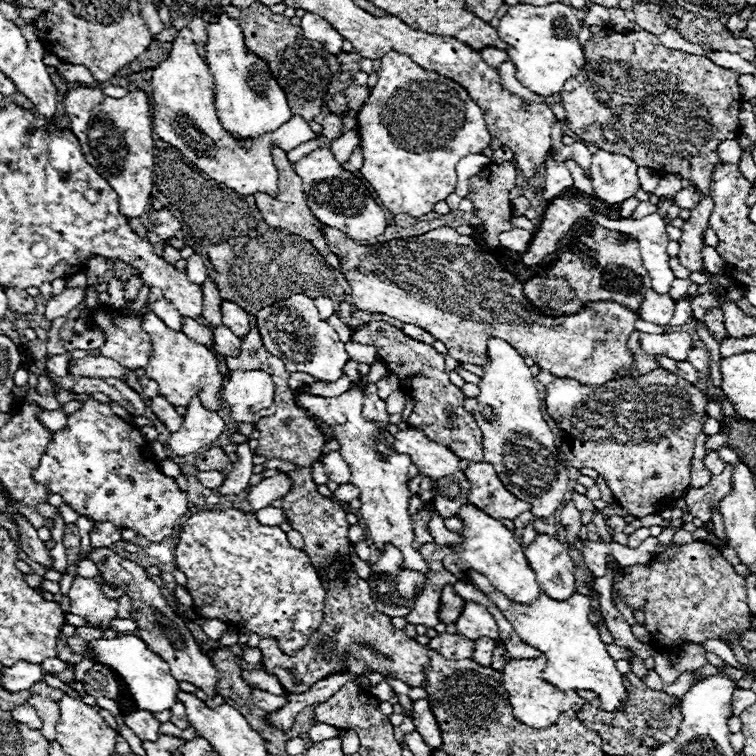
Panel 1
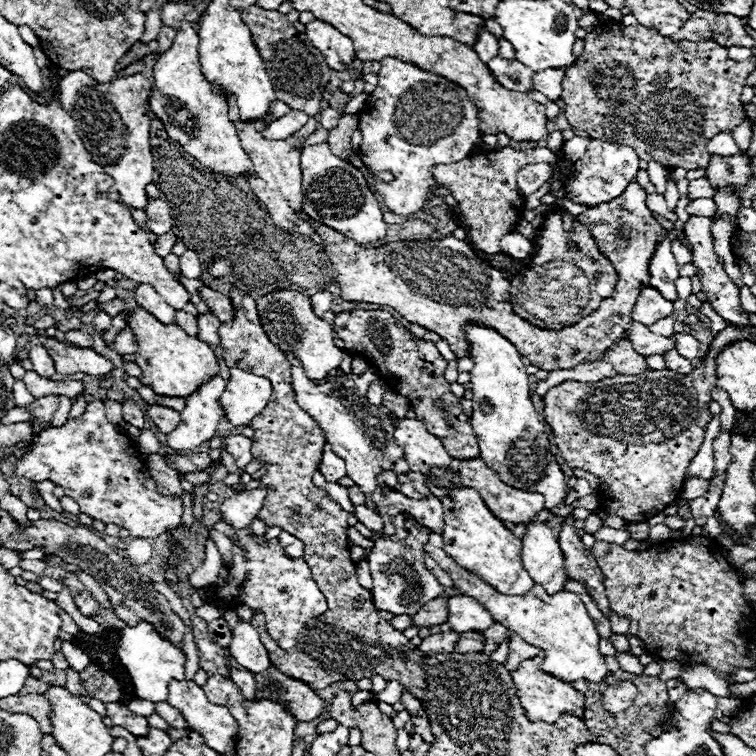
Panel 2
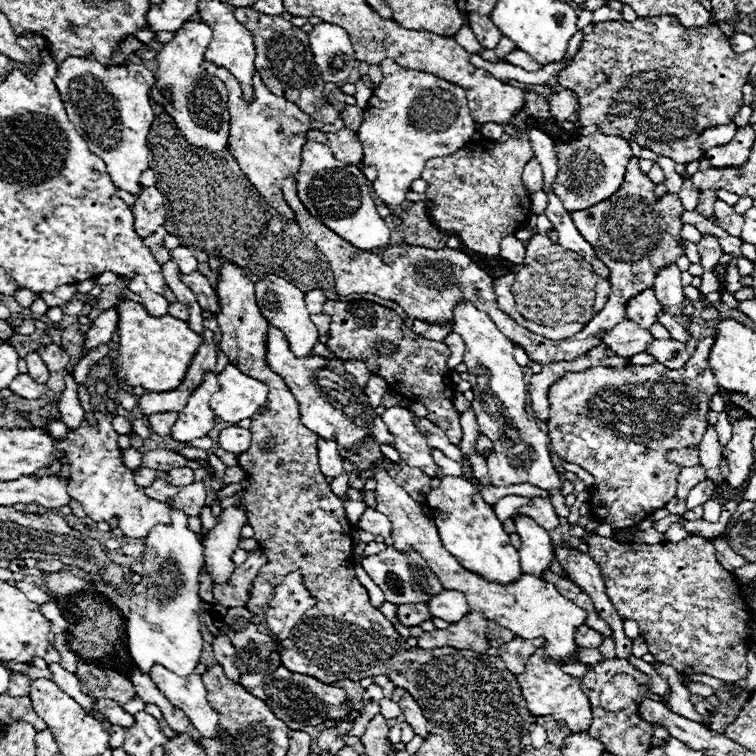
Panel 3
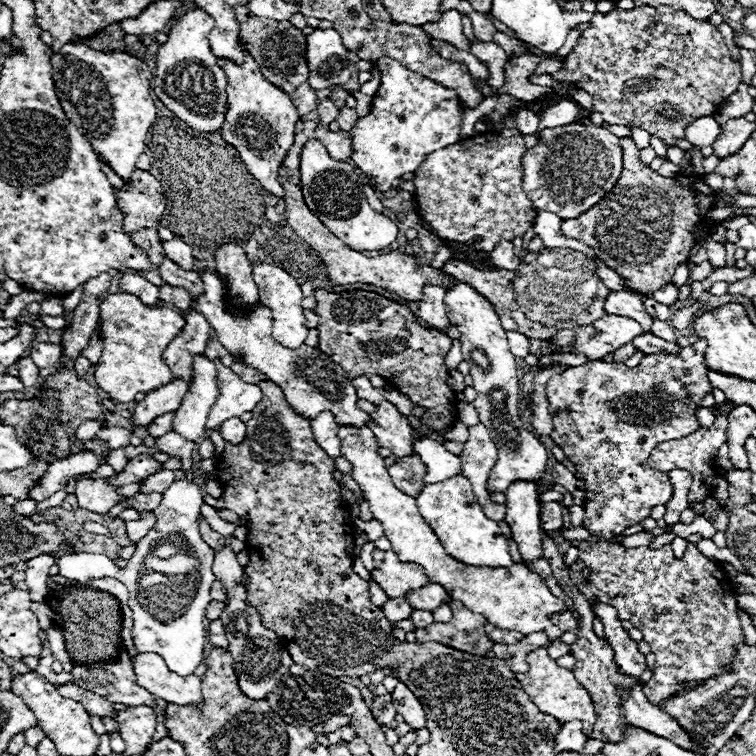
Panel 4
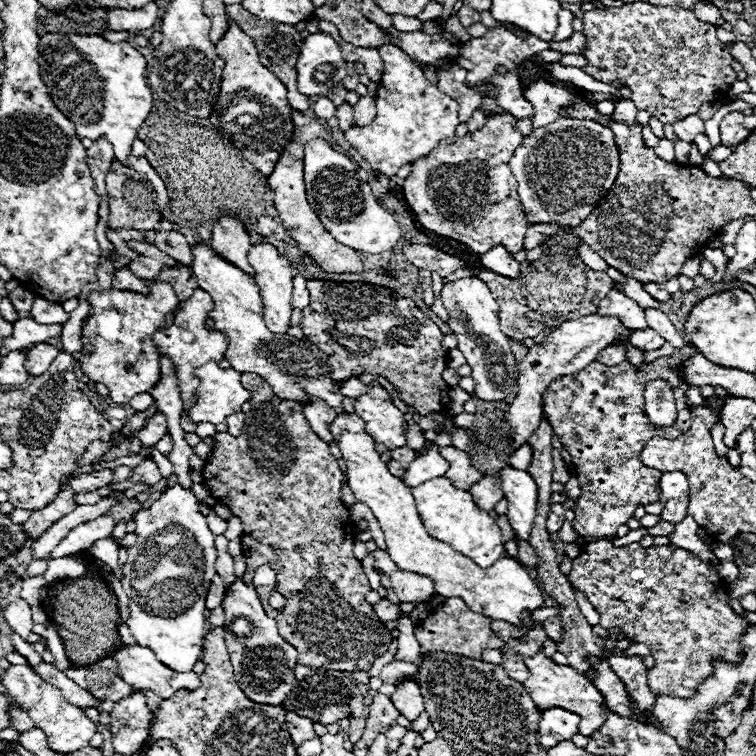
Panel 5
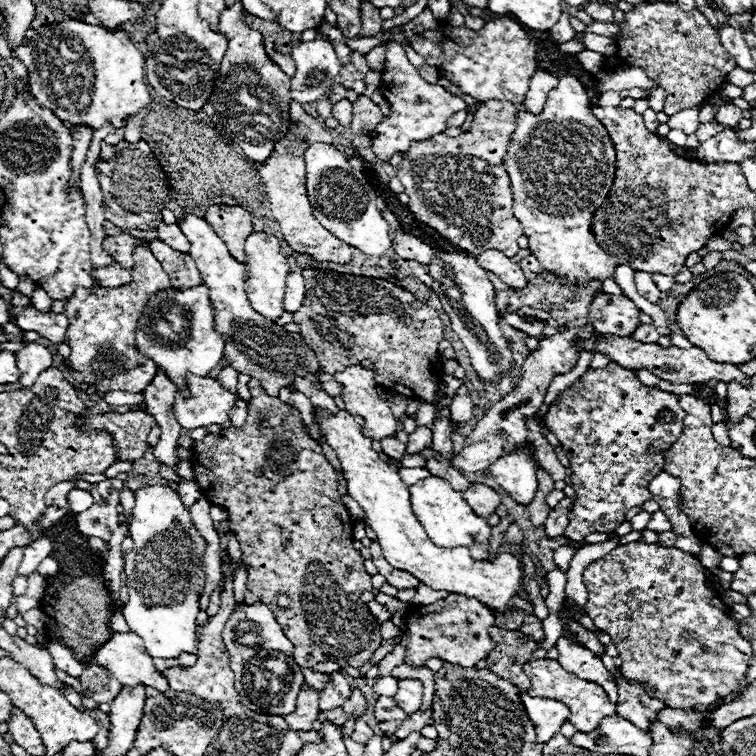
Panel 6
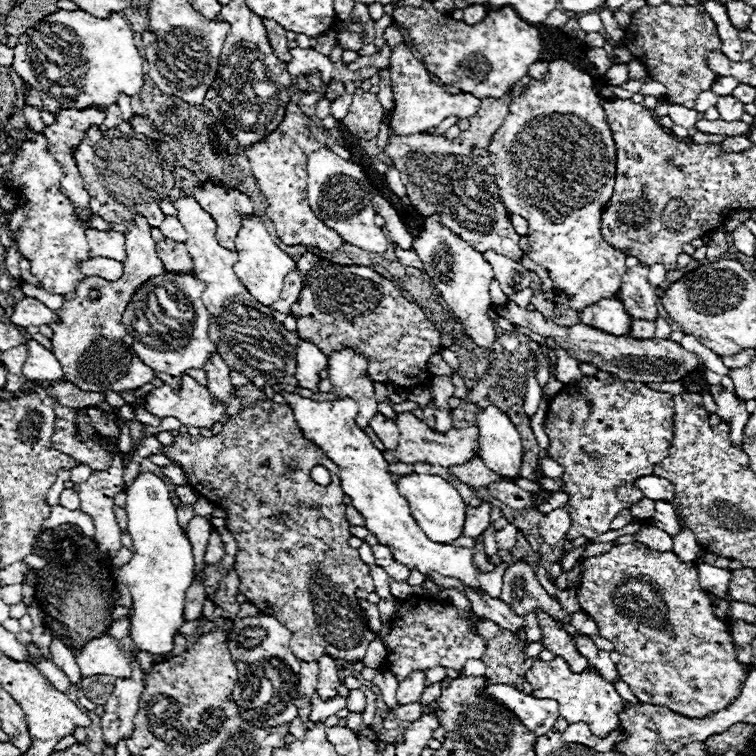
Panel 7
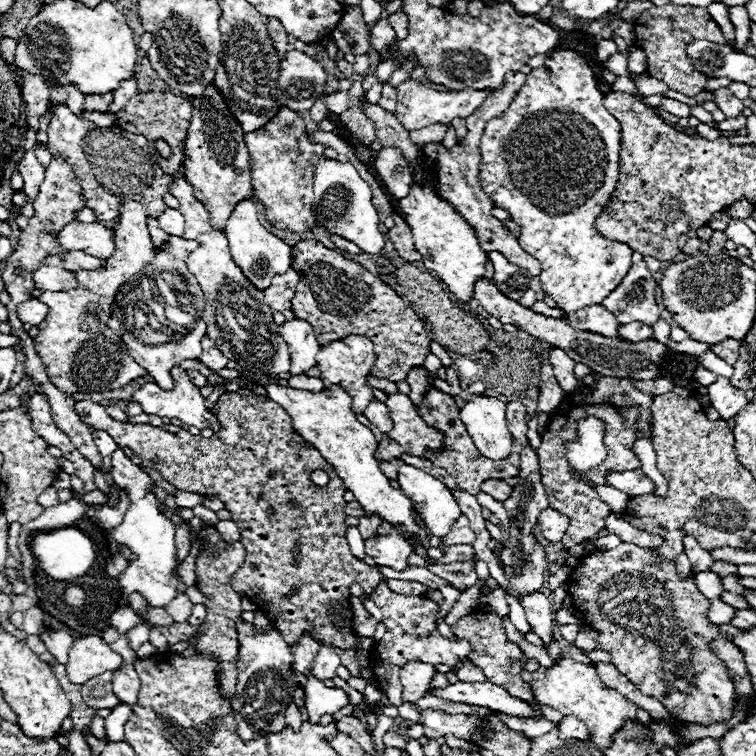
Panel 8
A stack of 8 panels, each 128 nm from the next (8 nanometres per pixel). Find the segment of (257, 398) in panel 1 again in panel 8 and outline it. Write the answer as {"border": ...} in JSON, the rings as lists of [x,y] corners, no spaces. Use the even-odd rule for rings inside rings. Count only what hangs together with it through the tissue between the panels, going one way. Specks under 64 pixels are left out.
{"border":[[[176,366],[172,368],[174,390],[162,390],[154,382],[144,384],[132,394],[132,402],[138,402],[144,414],[156,414],[160,418],[178,418],[186,426],[196,426],[198,430],[208,428],[204,418],[206,406],[200,390],[188,380],[186,372]]]}

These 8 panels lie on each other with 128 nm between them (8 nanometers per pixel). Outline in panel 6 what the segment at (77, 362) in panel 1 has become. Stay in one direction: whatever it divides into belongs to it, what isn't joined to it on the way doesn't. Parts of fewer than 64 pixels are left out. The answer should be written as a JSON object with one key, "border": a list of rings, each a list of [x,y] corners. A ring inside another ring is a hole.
{"border":[[[34,342],[32,344],[26,344],[22,350],[14,352],[14,356],[18,360],[16,362],[16,366],[20,370],[20,380],[18,382],[22,384],[22,388],[32,386],[36,382],[38,374],[42,370],[50,368],[52,362],[54,362],[50,350],[44,348],[44,346],[40,346],[40,344],[34,344]]]}

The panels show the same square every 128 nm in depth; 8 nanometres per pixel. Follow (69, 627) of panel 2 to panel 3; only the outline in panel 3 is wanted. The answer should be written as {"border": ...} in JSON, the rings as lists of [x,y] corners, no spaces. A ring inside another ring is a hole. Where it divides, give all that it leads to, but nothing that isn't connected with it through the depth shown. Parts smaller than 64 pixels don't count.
{"border":[[[46,602],[46,604],[40,604],[40,612],[44,612],[44,616],[56,626],[56,630],[58,632],[66,632],[66,628],[68,628],[68,622],[64,620],[64,616],[62,616],[62,610],[58,608],[58,604],[56,602]]]}

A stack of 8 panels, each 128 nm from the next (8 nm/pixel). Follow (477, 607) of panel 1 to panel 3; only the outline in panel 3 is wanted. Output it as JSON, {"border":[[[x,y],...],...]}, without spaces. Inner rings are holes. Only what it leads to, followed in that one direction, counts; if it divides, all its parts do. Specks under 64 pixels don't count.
{"border":[[[444,590],[444,592],[440,592],[440,596],[432,598],[428,602],[428,610],[434,618],[442,618],[450,624],[458,622],[466,612],[470,612],[464,594],[452,592],[452,590]]]}

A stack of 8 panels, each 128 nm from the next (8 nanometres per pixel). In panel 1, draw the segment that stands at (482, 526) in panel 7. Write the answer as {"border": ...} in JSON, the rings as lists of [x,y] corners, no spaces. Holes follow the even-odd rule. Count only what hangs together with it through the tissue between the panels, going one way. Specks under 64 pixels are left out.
{"border":[[[488,338],[486,344],[488,364],[482,366],[484,376],[480,376],[478,384],[478,408],[472,412],[484,436],[484,460],[494,466],[508,492],[520,500],[528,500],[532,512],[538,512],[534,516],[546,518],[566,502],[564,494],[570,490],[568,470],[558,458],[554,434],[542,418],[542,400],[524,358],[506,340]]]}

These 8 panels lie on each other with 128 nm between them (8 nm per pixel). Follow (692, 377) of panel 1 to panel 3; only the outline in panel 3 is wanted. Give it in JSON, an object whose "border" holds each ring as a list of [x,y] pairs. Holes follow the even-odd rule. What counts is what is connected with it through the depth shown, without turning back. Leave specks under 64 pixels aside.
{"border":[[[652,340],[648,344],[648,354],[656,356],[666,368],[682,368],[688,362],[688,350],[682,342],[678,340]]]}

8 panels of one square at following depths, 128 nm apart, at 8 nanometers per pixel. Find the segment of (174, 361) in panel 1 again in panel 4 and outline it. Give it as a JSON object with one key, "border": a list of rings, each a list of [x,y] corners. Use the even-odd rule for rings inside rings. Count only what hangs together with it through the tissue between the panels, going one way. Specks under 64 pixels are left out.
{"border":[[[116,292],[108,294],[100,302],[100,338],[102,338],[102,356],[94,364],[94,378],[98,386],[110,394],[116,404],[132,402],[138,392],[152,392],[168,382],[172,382],[172,372],[162,360],[162,352],[172,338],[184,328],[184,318],[166,306],[146,306],[138,296]]]}

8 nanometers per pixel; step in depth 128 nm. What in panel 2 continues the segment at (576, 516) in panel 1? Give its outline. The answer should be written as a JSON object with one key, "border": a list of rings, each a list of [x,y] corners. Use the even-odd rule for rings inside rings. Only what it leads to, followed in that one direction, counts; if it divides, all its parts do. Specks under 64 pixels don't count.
{"border":[[[566,516],[566,524],[562,526],[558,536],[560,550],[564,552],[564,568],[568,568],[568,578],[574,578],[576,582],[580,582],[588,590],[588,594],[594,598],[598,610],[604,616],[610,616],[612,610],[604,594],[604,574],[600,566],[596,564],[592,552],[584,548],[572,522],[574,518]]]}

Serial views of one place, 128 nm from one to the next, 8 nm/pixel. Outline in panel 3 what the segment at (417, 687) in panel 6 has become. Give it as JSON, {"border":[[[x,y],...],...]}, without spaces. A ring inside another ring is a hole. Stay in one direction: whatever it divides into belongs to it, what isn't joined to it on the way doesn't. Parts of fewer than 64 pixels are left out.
{"border":[[[394,688],[392,700],[400,706],[400,710],[402,710],[402,714],[404,714],[404,720],[414,728],[414,732],[416,732],[418,736],[426,738],[426,736],[428,736],[428,728],[426,728],[426,726],[428,726],[428,720],[424,718],[424,714],[422,714],[418,702],[410,696],[410,692],[406,692],[404,688]]]}

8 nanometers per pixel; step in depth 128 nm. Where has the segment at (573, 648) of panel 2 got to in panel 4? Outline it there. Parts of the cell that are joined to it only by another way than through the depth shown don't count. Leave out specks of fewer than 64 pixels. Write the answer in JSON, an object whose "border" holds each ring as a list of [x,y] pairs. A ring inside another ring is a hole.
{"border":[[[340,426],[338,436],[342,440],[342,456],[352,466],[352,478],[358,482],[360,490],[364,492],[370,512],[382,524],[384,536],[390,540],[392,550],[398,554],[400,560],[420,564],[428,580],[444,586],[450,598],[456,598],[464,606],[468,606],[468,610],[482,614],[490,624],[496,624],[506,630],[516,630],[522,634],[542,630],[548,634],[550,640],[558,640],[562,636],[562,630],[556,624],[552,624],[548,616],[552,612],[562,612],[566,604],[548,590],[548,586],[540,580],[538,574],[530,572],[520,562],[512,564],[510,568],[468,566],[458,562],[450,554],[446,554],[444,546],[440,544],[432,528],[420,516],[416,500],[394,486],[388,468],[384,464],[384,458],[378,454],[380,446],[376,442],[374,432],[368,426],[364,428]]]}

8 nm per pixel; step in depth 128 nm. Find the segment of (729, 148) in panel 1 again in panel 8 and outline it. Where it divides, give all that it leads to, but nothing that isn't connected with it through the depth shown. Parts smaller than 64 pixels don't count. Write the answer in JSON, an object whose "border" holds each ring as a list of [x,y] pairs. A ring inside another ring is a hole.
{"border":[[[662,96],[662,108],[666,112],[670,112],[672,116],[678,116],[678,118],[688,118],[690,116],[690,106],[684,104],[684,102],[678,102],[674,98],[666,98]]]}

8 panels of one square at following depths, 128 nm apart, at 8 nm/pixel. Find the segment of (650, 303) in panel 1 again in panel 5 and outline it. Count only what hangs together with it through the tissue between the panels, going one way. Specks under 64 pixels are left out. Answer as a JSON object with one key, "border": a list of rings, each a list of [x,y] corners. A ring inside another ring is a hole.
{"border":[[[612,288],[608,292],[608,296],[600,302],[598,306],[598,316],[616,316],[626,328],[646,328],[646,316],[644,310],[626,294],[622,294],[620,290]]]}

